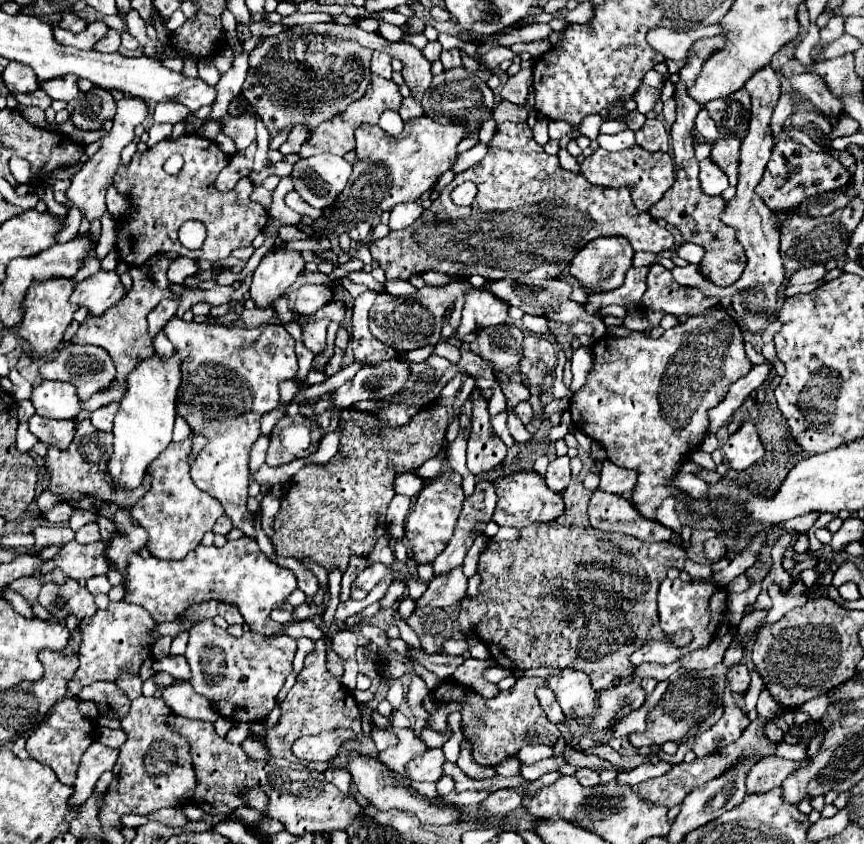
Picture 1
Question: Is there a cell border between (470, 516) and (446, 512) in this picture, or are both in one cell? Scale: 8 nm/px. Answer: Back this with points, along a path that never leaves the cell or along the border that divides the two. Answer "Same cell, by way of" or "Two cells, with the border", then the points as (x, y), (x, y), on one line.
Two cells, with the border (431, 563), (444, 550), (449, 539), (452, 538), (454, 526), (462, 511), (465, 497)

